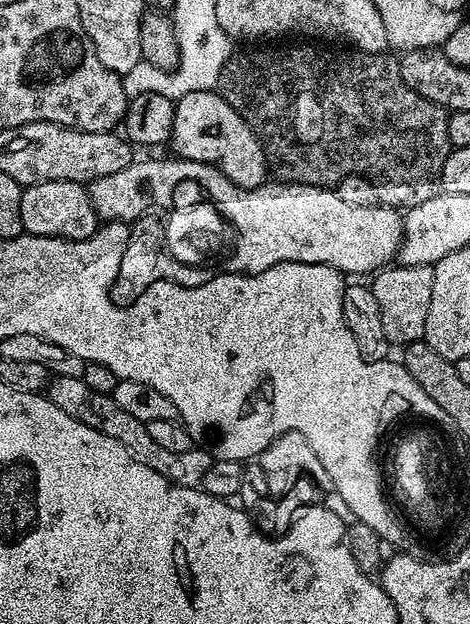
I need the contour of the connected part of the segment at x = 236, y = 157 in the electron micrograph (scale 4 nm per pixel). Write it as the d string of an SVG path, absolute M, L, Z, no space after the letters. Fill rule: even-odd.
M210 97L206 103L206 107L210 110L210 115L214 119L218 119L218 127L214 127L210 131L210 147L190 147L189 139L198 143L202 139L202 131L198 127L186 128L190 119L182 113L175 114L174 124L172 125L172 133L170 134L170 143L175 147L179 156L191 159L192 161L200 161L201 163L211 163L212 166L218 167L228 176L238 187L260 187L268 179L268 168L266 166L266 154L262 151L260 141L254 135L254 131L243 123L240 113L236 113L236 109L232 109L232 105L228 105L228 101L224 101L218 97Z

